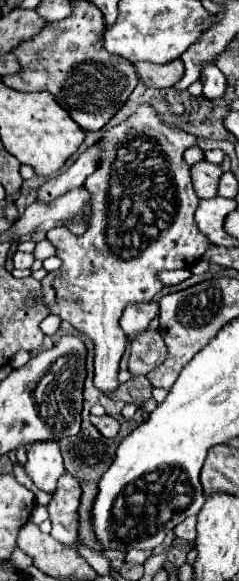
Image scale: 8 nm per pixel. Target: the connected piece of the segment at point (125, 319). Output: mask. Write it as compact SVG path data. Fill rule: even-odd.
M154 301L144 303L144 305L128 305L124 309L120 325L126 335L132 335L136 331L144 331L144 329L148 329L150 321L158 315L158 311L160 311L160 305Z

